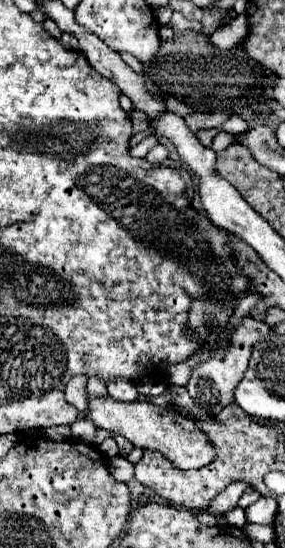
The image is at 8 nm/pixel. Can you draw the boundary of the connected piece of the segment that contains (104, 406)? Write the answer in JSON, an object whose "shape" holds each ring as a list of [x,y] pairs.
{"shape":[[[110,395],[106,397],[88,397],[88,413],[86,417],[98,427],[110,433],[118,433],[126,437],[134,447],[154,449],[164,453],[178,469],[198,469],[214,459],[214,451],[210,451],[206,435],[202,435],[196,423],[188,417],[180,417],[170,411],[170,407],[156,407],[148,401],[116,401]]]}

